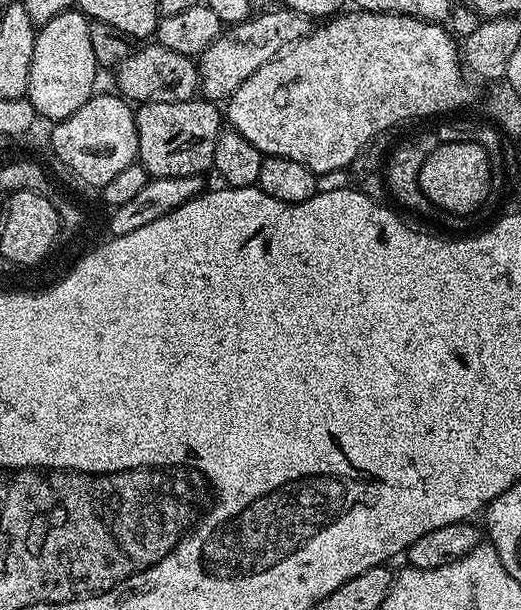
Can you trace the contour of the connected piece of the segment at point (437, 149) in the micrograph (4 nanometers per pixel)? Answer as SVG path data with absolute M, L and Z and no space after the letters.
M473 141L439 142L428 153L424 165L420 165L418 184L427 204L439 207L450 215L466 215L474 211L490 195L489 150Z

